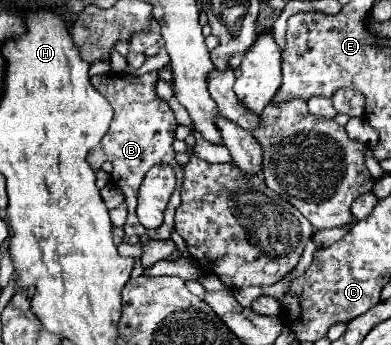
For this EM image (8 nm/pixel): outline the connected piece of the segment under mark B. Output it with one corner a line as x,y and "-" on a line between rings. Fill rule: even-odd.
150,72
150,74
142,74
142,76
126,76
126,74
102,74
102,76
92,76
92,84
96,90
100,90
104,94
104,98
112,104
114,108
114,120
110,130
106,132
106,136
102,138
102,142
90,150
88,154
88,162
94,170
100,170
102,162
110,160
114,170
112,170
112,180
114,184
124,192
124,200
128,204
128,220
124,224
124,232
126,236
150,236
150,238
158,238
164,240
170,236
172,228
174,228
174,219
176,208
180,204
180,190
183,182
183,167
174,160
174,150
172,150
172,142
174,142
174,134
172,134
172,126
176,124
174,120
174,112
170,110
170,106
160,100
154,92
158,82
158,74
-
156,164
168,164
172,166
176,175
177,184
169,203
165,209
164,222
160,228
156,230
146,230
138,216
136,216
136,194
138,188
146,176
146,172
156,166

